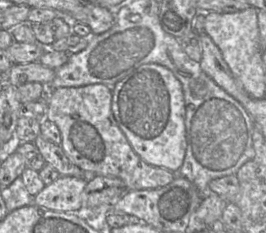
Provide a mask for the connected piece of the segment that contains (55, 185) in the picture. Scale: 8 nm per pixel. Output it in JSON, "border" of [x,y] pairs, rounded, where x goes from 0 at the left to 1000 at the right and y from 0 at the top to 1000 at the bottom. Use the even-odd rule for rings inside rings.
{"border":[[[222,755],[128,841],[124,876],[222,910],[320,910],[308,824],[323,790],[320,764]]]}

